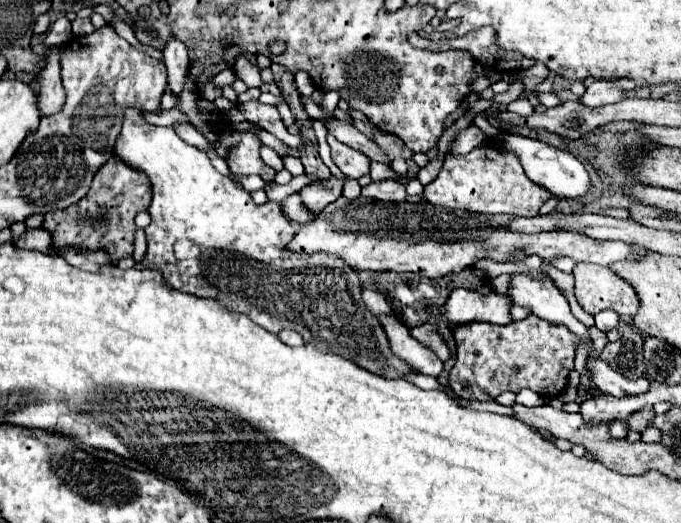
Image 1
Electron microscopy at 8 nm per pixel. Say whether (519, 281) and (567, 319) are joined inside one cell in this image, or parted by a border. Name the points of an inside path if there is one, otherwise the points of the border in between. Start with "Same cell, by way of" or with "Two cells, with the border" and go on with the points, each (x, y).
Same cell, by way of (543, 302)

